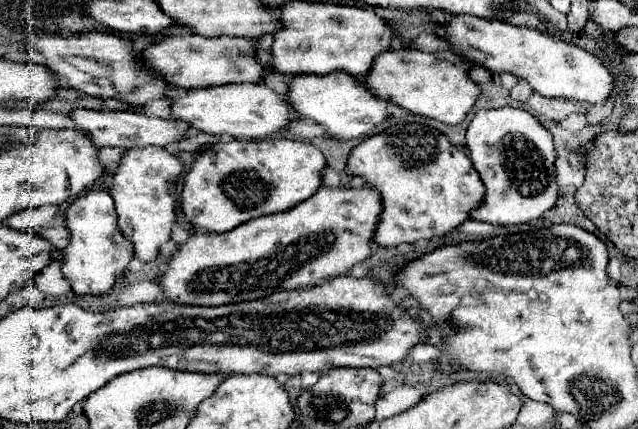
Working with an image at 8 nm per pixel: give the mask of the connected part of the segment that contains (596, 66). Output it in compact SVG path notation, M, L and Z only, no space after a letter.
M456 16L444 26L444 38L464 52L470 62L494 72L510 72L526 80L542 96L602 104L614 90L614 76L598 56L534 28L514 26L504 20Z

